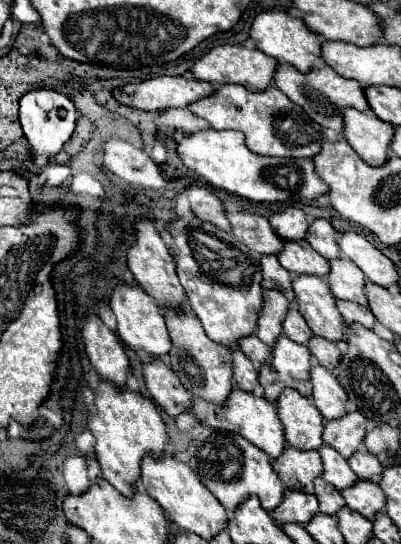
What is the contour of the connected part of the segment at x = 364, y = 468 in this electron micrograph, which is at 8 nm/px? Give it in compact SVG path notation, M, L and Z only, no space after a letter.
M356 452L350 460L348 460L350 468L356 472L356 476L360 480L374 480L382 474L382 464L378 462L378 458L370 452Z

